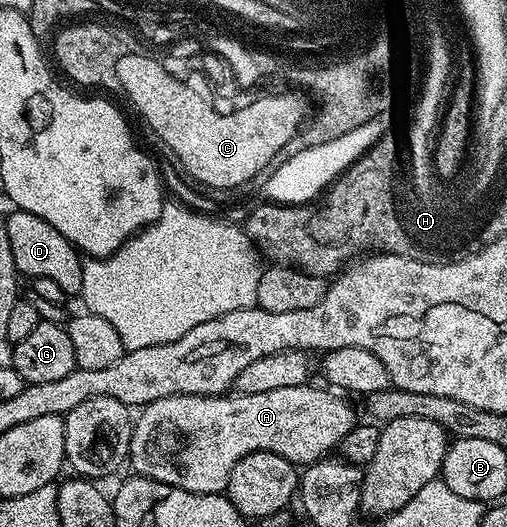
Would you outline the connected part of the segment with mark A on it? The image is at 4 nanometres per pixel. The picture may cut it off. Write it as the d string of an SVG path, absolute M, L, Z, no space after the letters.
M310 383L301 386L284 386L281 390L269 390L265 394L220 394L218 396L170 396L169 398L161 398L154 400L152 404L142 405L143 412L134 417L133 427L131 429L131 451L129 453L129 468L132 473L147 476L151 480L156 480L162 484L169 486L177 486L186 492L196 492L197 494L220 494L226 493L227 483L229 482L229 474L233 474L233 466L237 466L237 462L241 462L241 458L245 458L254 452L272 452L281 458L285 458L290 464L296 466L306 466L315 464L317 461L324 459L328 454L340 447L343 439L355 429L357 417L355 417L355 408L350 404L350 399L344 398L342 395L336 394L334 391L323 388L311 388Z

